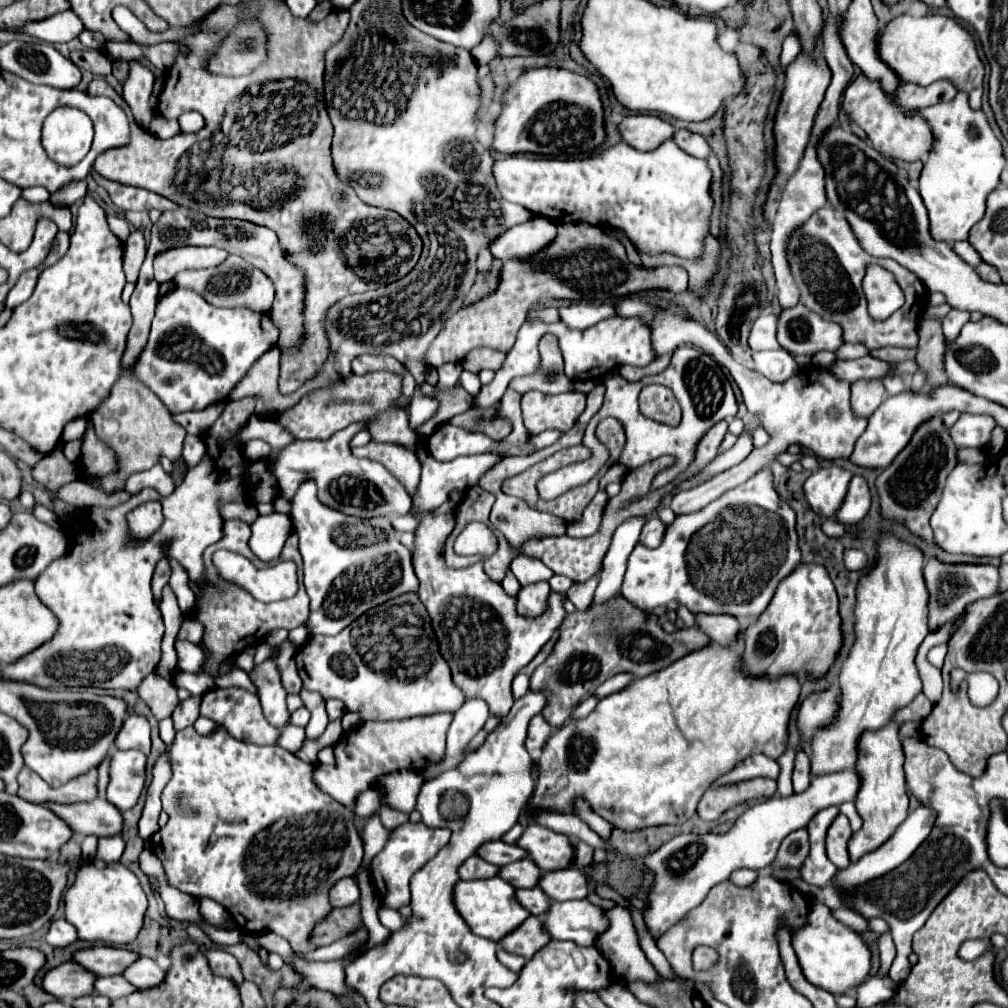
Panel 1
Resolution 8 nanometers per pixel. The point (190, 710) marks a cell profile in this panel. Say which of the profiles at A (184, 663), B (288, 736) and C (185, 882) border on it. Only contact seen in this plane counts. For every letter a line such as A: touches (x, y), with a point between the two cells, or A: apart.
A: apart
B: apart
C: touches (185, 728)

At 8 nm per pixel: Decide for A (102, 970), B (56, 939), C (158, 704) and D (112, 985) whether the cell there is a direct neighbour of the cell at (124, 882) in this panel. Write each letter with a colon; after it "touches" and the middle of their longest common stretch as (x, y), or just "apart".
A: touches (108, 944)
B: touches (73, 926)
C: apart
D: apart

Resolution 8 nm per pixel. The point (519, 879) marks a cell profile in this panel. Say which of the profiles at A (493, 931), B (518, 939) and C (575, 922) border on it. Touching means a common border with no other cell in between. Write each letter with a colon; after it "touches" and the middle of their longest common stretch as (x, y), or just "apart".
A: touches (508, 881)
B: apart
C: apart

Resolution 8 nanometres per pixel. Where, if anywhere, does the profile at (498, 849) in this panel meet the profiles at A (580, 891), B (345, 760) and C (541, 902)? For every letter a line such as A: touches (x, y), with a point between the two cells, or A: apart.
A: apart
B: apart
C: apart

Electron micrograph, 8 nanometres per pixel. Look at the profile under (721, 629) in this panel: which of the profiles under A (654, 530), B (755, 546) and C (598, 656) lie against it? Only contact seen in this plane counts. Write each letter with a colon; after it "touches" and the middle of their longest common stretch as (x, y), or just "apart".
A: apart
B: touches (721, 613)
C: touches (705, 634)

